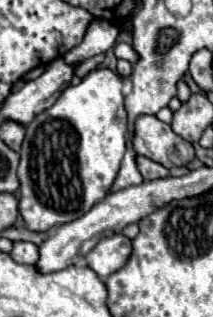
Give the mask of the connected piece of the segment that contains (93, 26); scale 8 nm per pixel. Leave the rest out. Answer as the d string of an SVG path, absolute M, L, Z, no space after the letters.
M94 19L88 25L88 31L84 35L84 41L78 47L74 47L72 51L68 51L64 55L66 63L76 65L80 61L86 61L90 57L96 57L96 55L112 49L116 45L116 35L108 27L116 27L116 25L112 25L106 19Z

